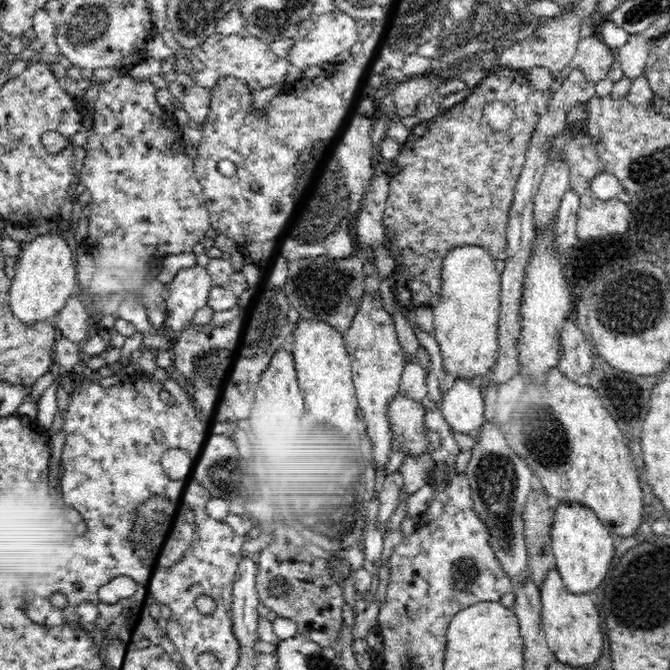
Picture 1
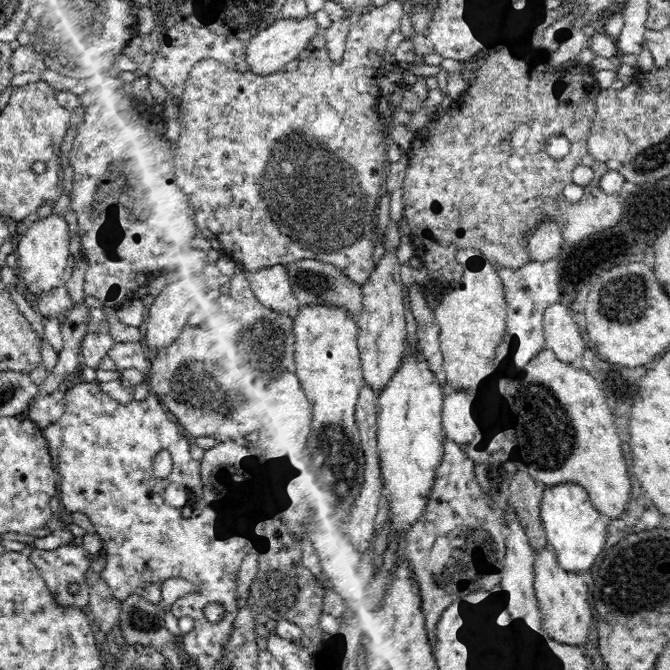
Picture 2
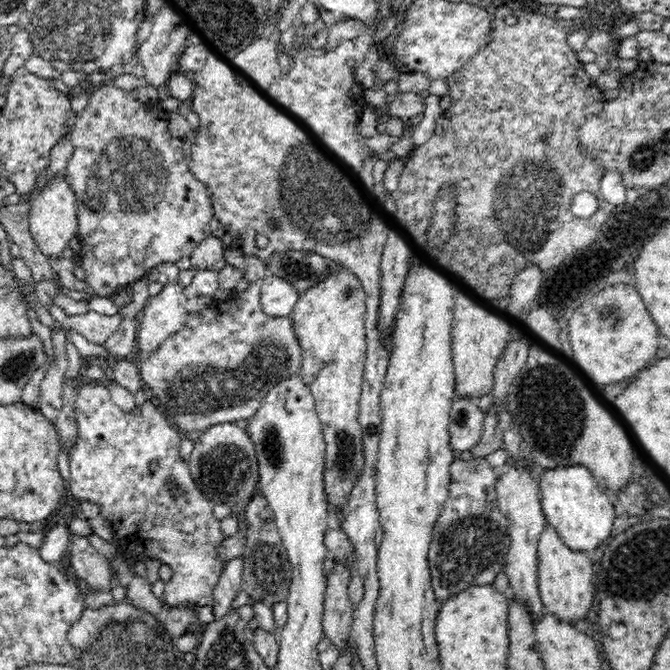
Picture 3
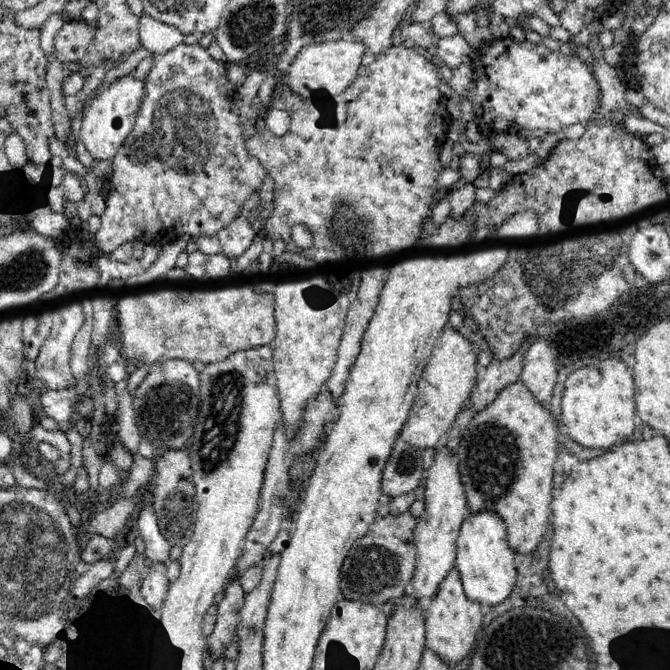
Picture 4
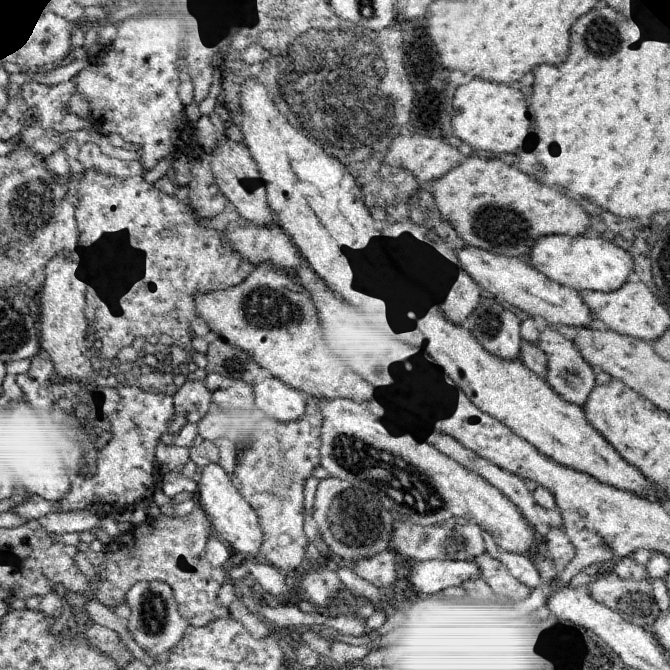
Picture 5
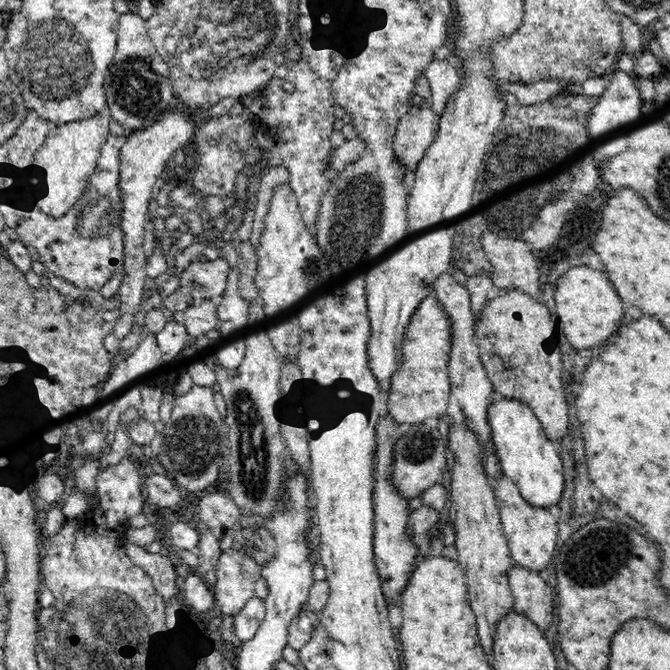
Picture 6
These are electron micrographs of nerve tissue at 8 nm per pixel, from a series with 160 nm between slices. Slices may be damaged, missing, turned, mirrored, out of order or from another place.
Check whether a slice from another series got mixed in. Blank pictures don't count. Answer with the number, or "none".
none

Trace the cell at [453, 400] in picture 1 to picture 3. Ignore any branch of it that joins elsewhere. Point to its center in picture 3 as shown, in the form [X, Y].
[467, 419]

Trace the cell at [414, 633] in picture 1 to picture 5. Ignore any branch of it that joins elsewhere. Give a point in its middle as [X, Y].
[572, 377]

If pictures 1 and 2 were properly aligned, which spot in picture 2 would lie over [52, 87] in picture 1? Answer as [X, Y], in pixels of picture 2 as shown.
[50, 91]

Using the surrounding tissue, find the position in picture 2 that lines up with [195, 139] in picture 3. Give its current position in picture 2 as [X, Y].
[182, 143]

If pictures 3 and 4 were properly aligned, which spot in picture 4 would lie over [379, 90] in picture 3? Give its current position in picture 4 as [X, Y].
[479, 125]

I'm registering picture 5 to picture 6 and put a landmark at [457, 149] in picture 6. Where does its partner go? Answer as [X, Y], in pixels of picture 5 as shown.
[250, 121]

